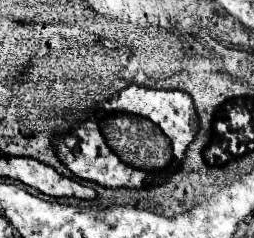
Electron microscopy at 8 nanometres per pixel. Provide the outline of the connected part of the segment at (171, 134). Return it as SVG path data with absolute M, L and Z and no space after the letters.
M128 86L118 96L126 96L126 102L146 102L146 118L150 122L160 124L160 130L164 130L164 134L174 142L174 150L178 150L178 162L182 162L188 150L186 146L192 144L192 140L196 138L196 130L200 126L190 96L180 90L152 90L144 86Z

